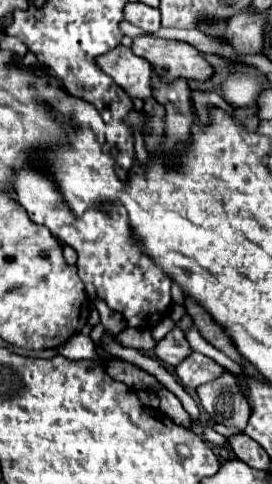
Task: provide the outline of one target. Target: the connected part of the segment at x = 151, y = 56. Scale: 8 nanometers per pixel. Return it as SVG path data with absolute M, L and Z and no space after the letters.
M136 37L132 51L158 69L158 75L164 83L172 83L176 79L208 81L214 75L212 65L200 55L200 51L182 41Z

